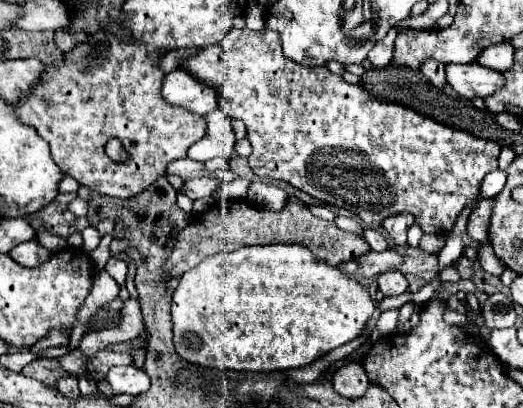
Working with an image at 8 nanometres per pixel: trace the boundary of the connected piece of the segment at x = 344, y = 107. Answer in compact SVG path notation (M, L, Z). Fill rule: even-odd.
M233 27L221 43L189 55L179 69L215 89L219 107L231 119L245 123L247 139L253 147L249 165L255 175L285 181L319 201L349 209L367 225L379 225L387 217L411 213L423 233L449 235L463 209L479 201L483 177L497 169L501 151L497 141L451 129L403 105L377 101L359 85L345 83L341 75L331 73L327 67L299 65L283 55L281 41L271 29L255 33Z

